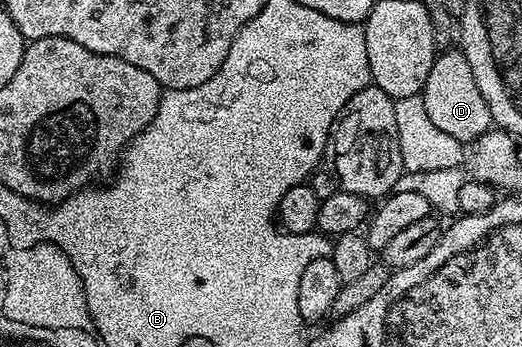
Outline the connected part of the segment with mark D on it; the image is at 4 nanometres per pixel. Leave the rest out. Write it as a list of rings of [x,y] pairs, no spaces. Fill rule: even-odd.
[[[445,49],[436,56],[421,94],[431,122],[464,145],[475,142],[484,132],[492,128],[489,105],[481,96],[476,81],[473,80],[473,71],[462,50]]]

